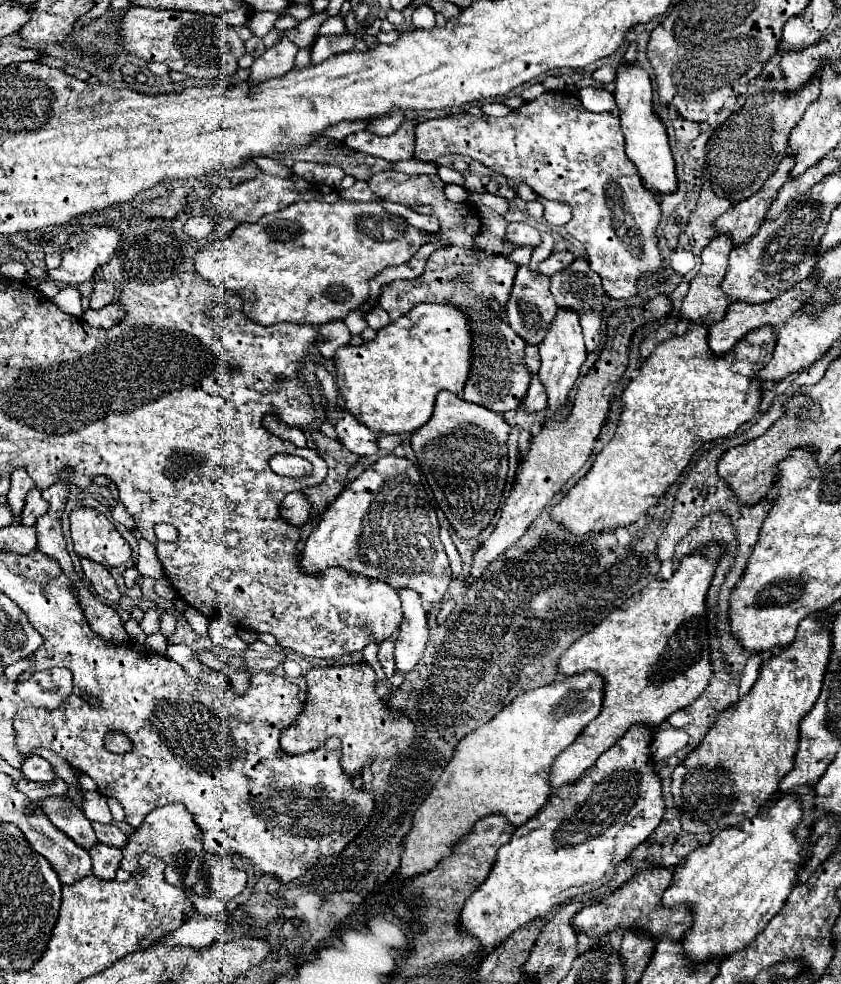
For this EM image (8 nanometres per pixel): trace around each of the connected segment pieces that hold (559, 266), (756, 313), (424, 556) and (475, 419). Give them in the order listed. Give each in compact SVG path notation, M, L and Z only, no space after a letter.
M564 250L564 252L554 252L554 254L550 254L544 262L540 262L538 272L546 274L546 276L554 276L556 272L564 270L566 266L570 266L574 258L576 258L576 256L574 256L572 252L568 252L568 250Z
M802 280L798 282L794 288L790 288L790 292L784 292L782 296L778 296L776 300L770 300L766 304L742 304L742 302L732 302L726 310L726 316L712 324L708 328L708 346L710 352L714 356L726 356L726 352L730 352L748 332L762 328L762 326L772 326L772 328L780 328L782 324L786 324L786 320L808 300L808 296L814 292L814 284L810 284L810 280Z
M398 456L378 458L338 494L308 536L300 564L306 572L322 572L330 566L342 566L348 572L382 580L392 588L412 588L422 596L426 606L440 602L452 580L450 562L438 538L438 518L434 516L434 506L422 486L418 468L408 458Z
M442 390L436 396L432 418L410 438L436 502L460 536L476 536L498 510L508 472L508 434L510 424L500 414Z

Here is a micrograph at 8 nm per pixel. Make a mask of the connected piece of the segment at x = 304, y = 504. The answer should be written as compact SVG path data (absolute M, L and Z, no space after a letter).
M290 492L284 502L282 502L282 516L290 524L304 524L310 518L311 504L307 498L300 492Z

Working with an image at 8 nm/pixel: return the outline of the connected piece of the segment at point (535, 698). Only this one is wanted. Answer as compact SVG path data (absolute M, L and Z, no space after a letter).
M584 672L578 676L556 680L548 686L518 696L512 704L502 708L502 712L498 712L498 716L494 716L488 724L466 734L456 744L454 756L442 770L440 780L434 784L426 800L414 812L412 828L402 842L400 870L396 876L406 880L416 874L430 872L440 860L450 856L452 846L466 832L470 832L470 828L478 818L490 814L502 814L516 828L526 820L530 820L548 802L548 794L550 794L548 772L554 758L576 740L582 728L590 720L594 720L594 716L598 716L600 708L602 708L602 680L600 676L594 676L594 672Z

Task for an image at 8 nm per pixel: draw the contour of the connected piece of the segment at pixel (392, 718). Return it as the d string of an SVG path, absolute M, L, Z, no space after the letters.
M346 664L334 668L312 668L306 672L306 708L298 720L280 734L280 748L294 756L320 748L330 736L340 736L344 774L352 780L372 762L386 760L409 748L414 724L406 714L394 714L376 694L374 670L368 664Z

